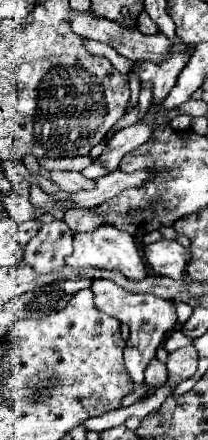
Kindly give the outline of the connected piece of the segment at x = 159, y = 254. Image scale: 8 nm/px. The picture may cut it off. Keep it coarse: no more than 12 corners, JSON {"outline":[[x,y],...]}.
{"outline":[[177,240],[143,248],[157,276],[183,278],[189,250]]}

